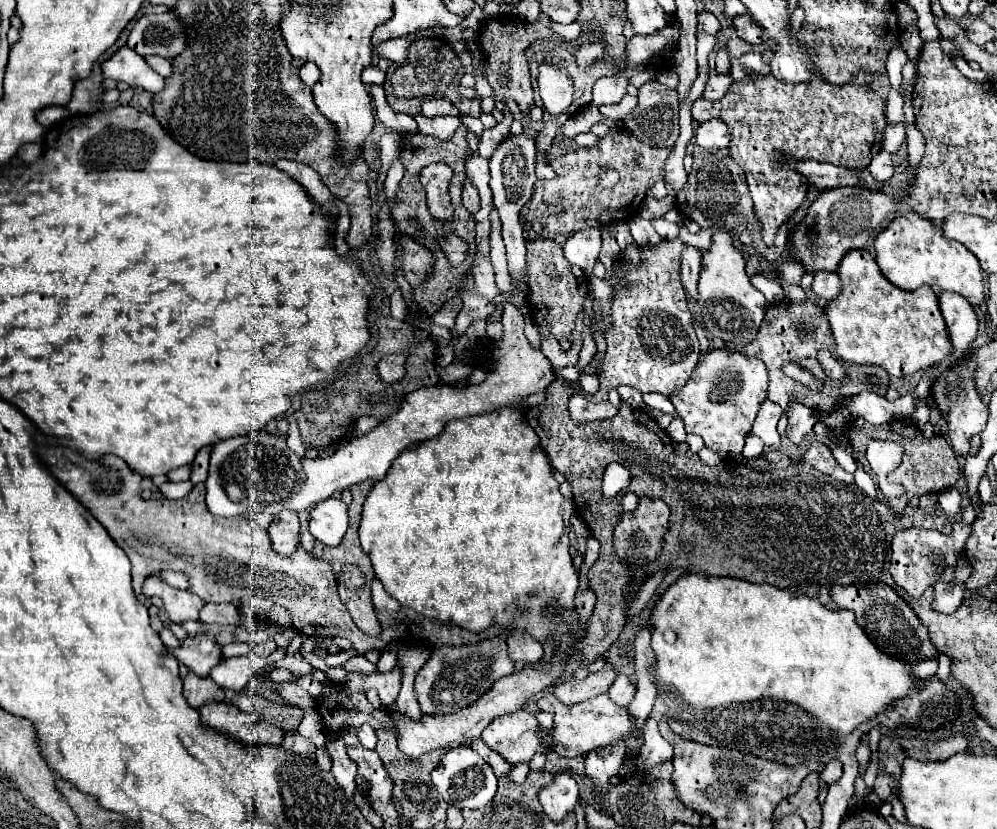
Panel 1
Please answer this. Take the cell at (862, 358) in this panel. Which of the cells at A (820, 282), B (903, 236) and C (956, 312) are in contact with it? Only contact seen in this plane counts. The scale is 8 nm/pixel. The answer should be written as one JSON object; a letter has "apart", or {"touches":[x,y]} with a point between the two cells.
{"A":{"touches":[841,287]},"B":{"touches":[892,283]},"C":{"touches":[946,326]}}

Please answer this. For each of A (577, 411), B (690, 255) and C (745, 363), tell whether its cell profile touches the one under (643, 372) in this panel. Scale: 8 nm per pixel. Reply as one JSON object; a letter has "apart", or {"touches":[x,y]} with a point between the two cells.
{"A":{"touches":[594,401]},"B":{"touches":[679,269]},"C":{"touches":[687,380]}}

